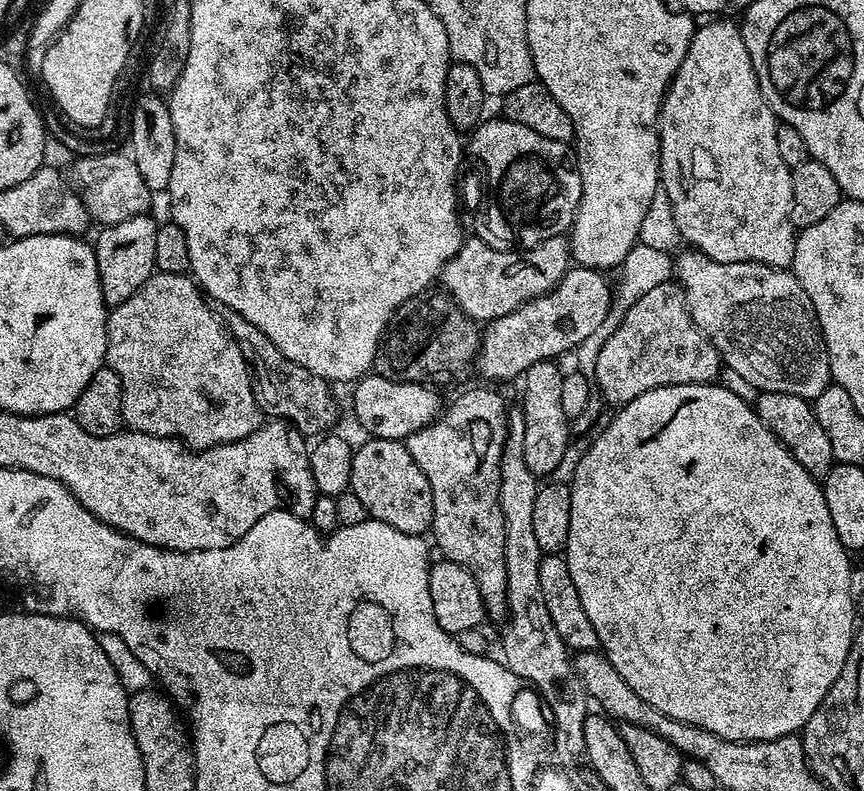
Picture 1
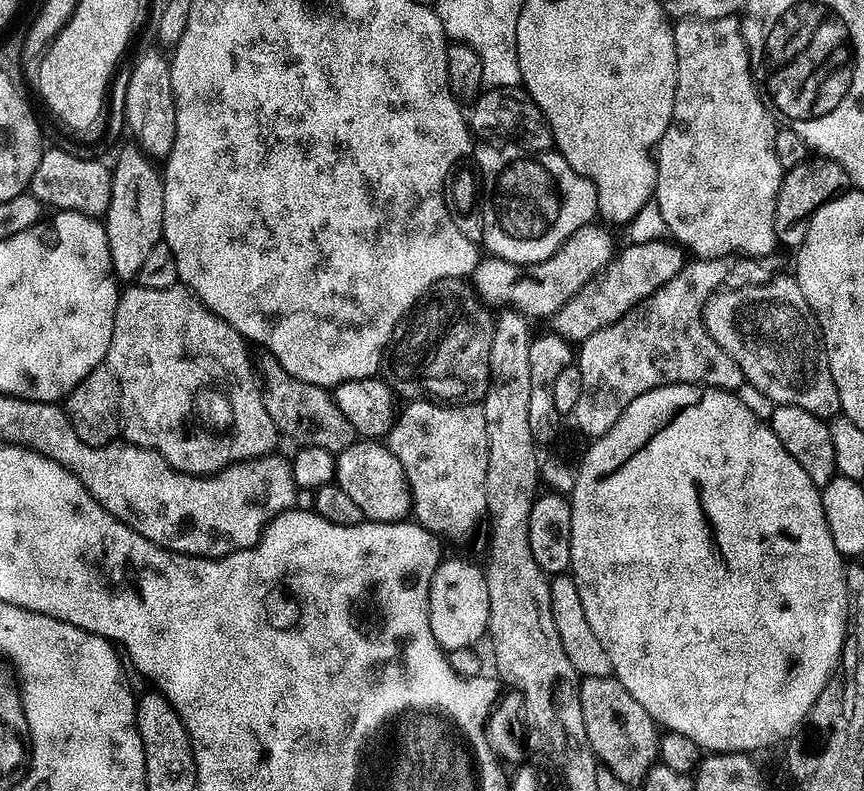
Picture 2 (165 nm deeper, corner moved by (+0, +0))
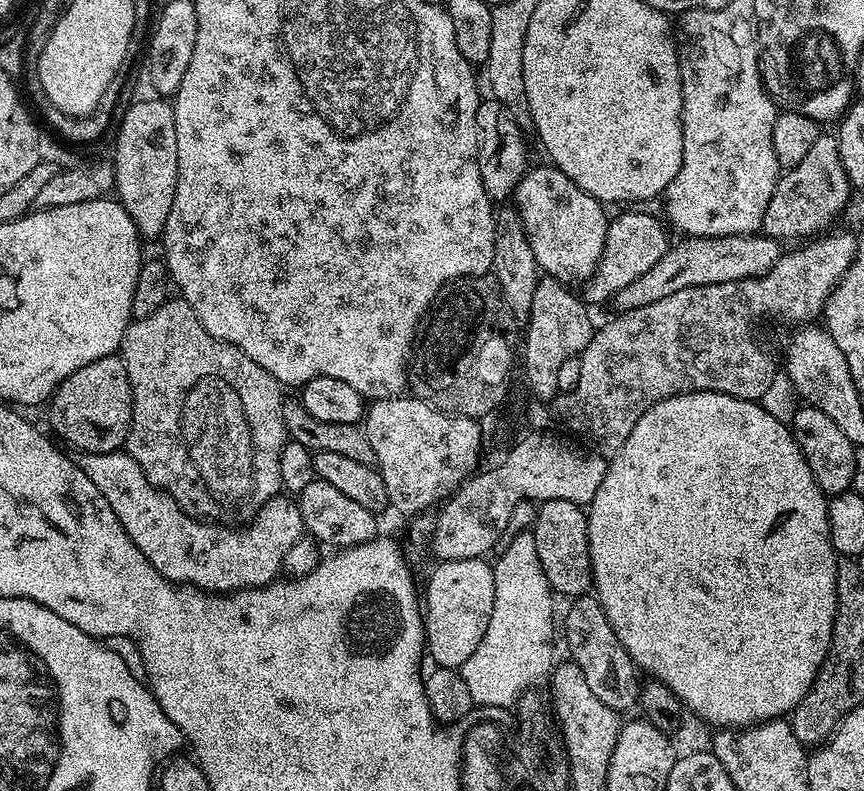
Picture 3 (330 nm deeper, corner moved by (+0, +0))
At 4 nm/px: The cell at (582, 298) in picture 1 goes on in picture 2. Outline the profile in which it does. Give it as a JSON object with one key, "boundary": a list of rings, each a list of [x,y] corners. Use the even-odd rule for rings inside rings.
{"boundary":[[[665,238],[621,247],[608,267],[594,277],[578,294],[562,306],[554,317],[555,329],[570,342],[583,342],[590,334],[598,334],[606,326],[618,322],[636,304],[641,304],[654,290],[666,286],[686,263],[686,252],[679,243]]]}

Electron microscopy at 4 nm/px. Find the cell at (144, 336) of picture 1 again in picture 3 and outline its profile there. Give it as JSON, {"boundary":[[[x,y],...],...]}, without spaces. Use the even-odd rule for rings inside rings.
{"boundary":[[[170,298],[150,318],[133,320],[128,325],[123,342],[120,343],[118,353],[126,366],[128,381],[132,387],[132,424],[128,428],[126,451],[129,456],[142,466],[146,478],[160,491],[172,496],[184,507],[184,511],[197,518],[203,518],[208,522],[219,522],[224,526],[244,526],[255,517],[260,507],[281,491],[280,471],[278,470],[278,458],[282,458],[282,446],[286,443],[284,431],[284,401],[282,385],[275,380],[258,362],[250,359],[241,348],[235,348],[233,344],[222,342],[214,338],[204,329],[202,322],[194,314],[194,310],[182,298]]]}

